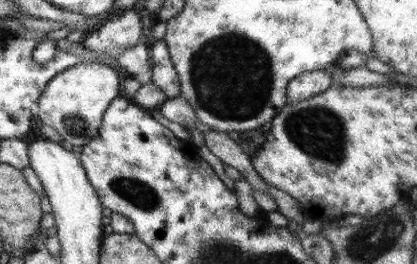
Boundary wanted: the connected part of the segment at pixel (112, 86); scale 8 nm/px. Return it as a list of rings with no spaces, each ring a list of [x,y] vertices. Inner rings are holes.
[[[81,62],[51,78],[37,101],[39,120],[55,129],[63,141],[83,146],[99,134],[103,115],[123,89],[123,77],[115,68],[103,62]]]

